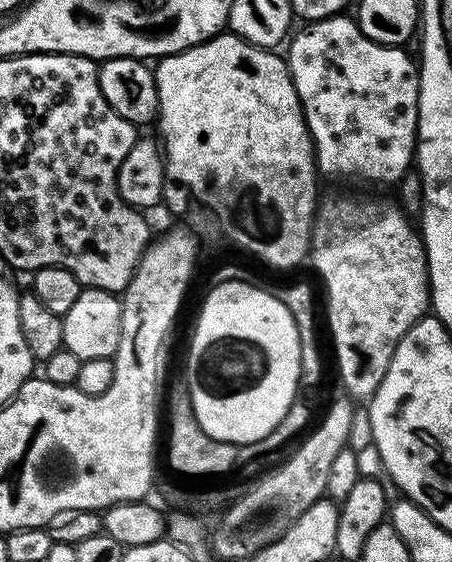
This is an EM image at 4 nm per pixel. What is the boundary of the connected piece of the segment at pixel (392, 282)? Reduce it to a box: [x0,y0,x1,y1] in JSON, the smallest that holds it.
[310,199,430,400]

